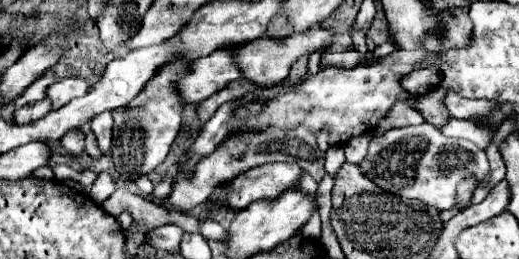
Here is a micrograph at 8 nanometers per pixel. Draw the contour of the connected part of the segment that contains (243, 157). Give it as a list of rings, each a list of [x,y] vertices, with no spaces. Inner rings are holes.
[[[267,126],[267,130],[245,130],[245,132],[233,132],[229,134],[209,156],[203,156],[197,160],[193,166],[193,172],[185,170],[191,154],[187,152],[183,162],[179,164],[179,172],[175,180],[171,182],[171,194],[165,198],[163,206],[167,210],[179,210],[179,212],[189,212],[195,206],[203,204],[209,194],[219,186],[235,176],[243,174],[249,168],[267,164],[267,162],[297,162],[303,170],[307,170],[317,182],[325,176],[323,168],[323,158],[321,150],[317,146],[317,136],[307,130],[307,126],[297,126],[295,130],[279,130],[277,126]],[[191,174],[191,176],[189,176]]]

